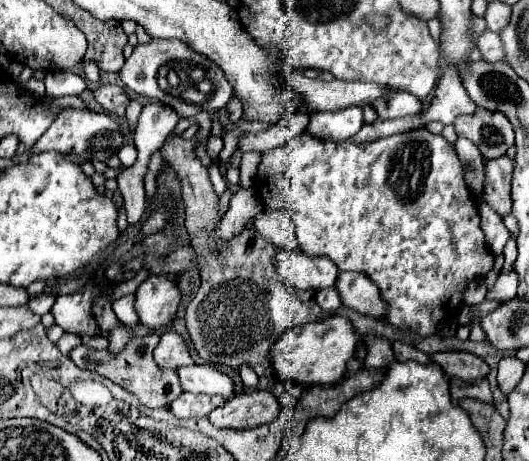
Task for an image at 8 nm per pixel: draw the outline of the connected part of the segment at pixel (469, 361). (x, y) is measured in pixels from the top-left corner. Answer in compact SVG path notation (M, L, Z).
M436 352L430 356L432 362L440 364L440 368L450 378L458 378L464 382L474 382L476 378L484 378L488 374L488 364L470 352Z

